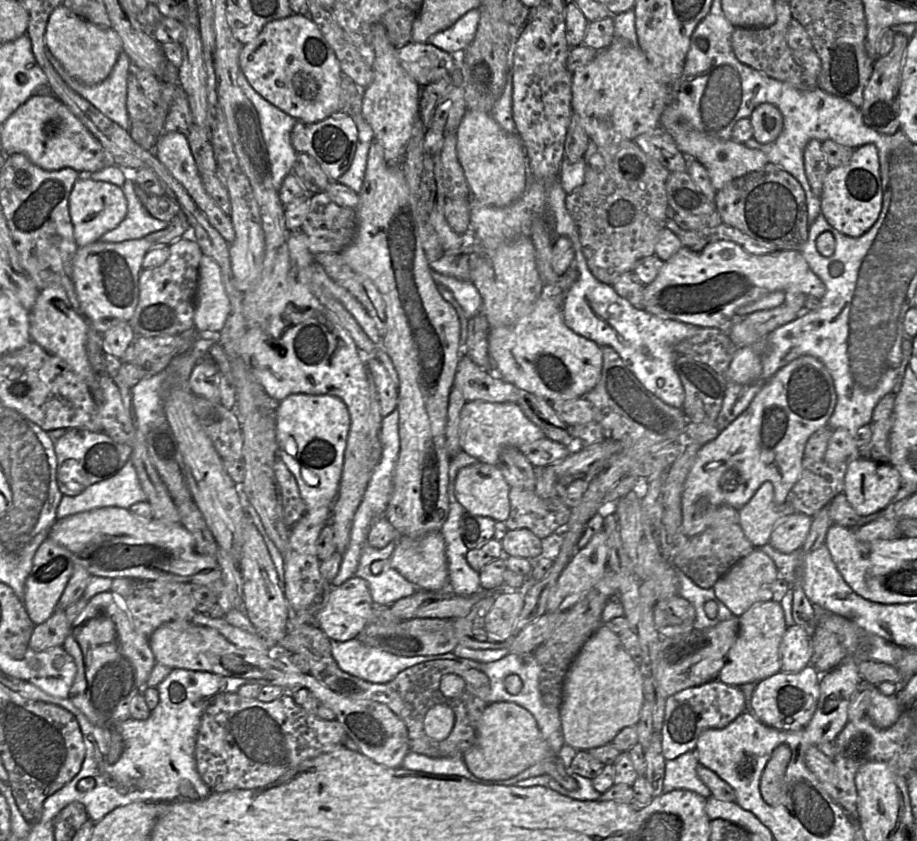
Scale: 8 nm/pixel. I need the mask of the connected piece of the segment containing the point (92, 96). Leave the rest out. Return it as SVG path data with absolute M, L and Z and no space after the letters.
M123 49L109 75L102 82L92 86L80 85L50 54L47 59L68 87L122 128L130 129L132 123L126 108L127 80L134 64Z

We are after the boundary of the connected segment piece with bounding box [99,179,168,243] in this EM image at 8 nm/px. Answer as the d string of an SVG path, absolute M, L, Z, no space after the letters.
M127 179L121 188L127 200L127 214L116 228L103 234L99 241L120 243L140 239L167 227L167 222L152 217L142 205L132 180Z

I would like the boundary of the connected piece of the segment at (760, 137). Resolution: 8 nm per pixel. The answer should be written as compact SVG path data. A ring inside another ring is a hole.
M772 104L758 106L749 117L753 138L760 144L774 142L782 132L783 117L781 112Z

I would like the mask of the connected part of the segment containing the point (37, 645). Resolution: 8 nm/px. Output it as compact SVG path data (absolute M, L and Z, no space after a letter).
M56 610L48 620L34 626L28 647L36 652L62 647L70 630L71 622L64 610Z

